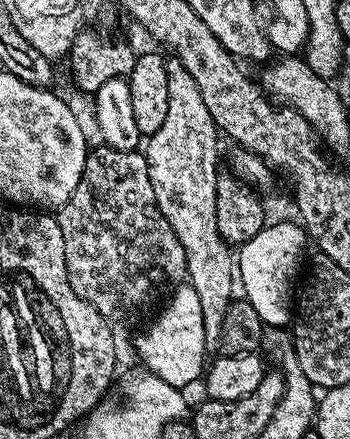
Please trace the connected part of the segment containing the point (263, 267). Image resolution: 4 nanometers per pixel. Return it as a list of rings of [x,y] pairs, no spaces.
[[[296,221],[277,222],[266,225],[259,236],[251,236],[251,240],[239,247],[235,258],[235,270],[239,275],[239,286],[245,289],[244,301],[259,312],[261,321],[266,327],[288,327],[291,322],[291,307],[295,302],[295,286],[297,269],[301,266],[301,257],[305,254],[307,235]]]

